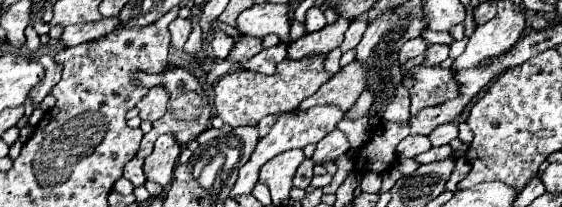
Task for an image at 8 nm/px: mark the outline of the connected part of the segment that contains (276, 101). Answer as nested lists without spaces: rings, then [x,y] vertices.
[[[314,54],[312,58],[302,58],[302,60],[286,58],[276,66],[276,74],[272,76],[250,72],[244,68],[226,74],[224,78],[218,80],[214,88],[216,114],[226,124],[236,128],[236,126],[256,126],[258,120],[268,114],[296,110],[306,96],[316,94],[316,90],[332,78],[332,74],[324,70],[324,58],[326,58],[324,54],[318,54],[318,56]]]

